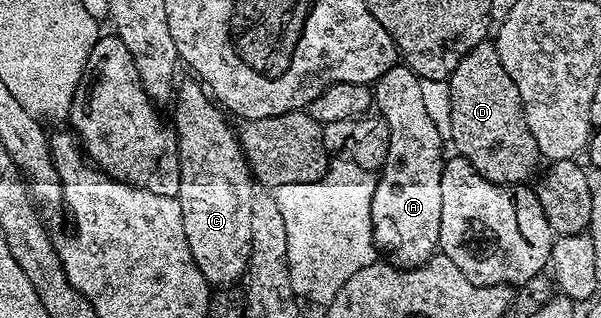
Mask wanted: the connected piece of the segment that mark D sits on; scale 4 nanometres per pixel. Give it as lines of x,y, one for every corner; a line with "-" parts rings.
486,39
478,46
474,46
470,54
461,58
447,82
450,90
450,110
452,111
451,147
456,147
453,149
468,159
474,166
474,170
478,170
478,174
482,174
490,182
528,184
531,176
537,175
536,167
542,164
542,157
538,150
538,142
534,142
534,134
530,134
530,126
526,126
522,94
518,94
518,86
514,86
514,78
506,74
506,66
502,66
502,58
498,58
495,43
491,39

